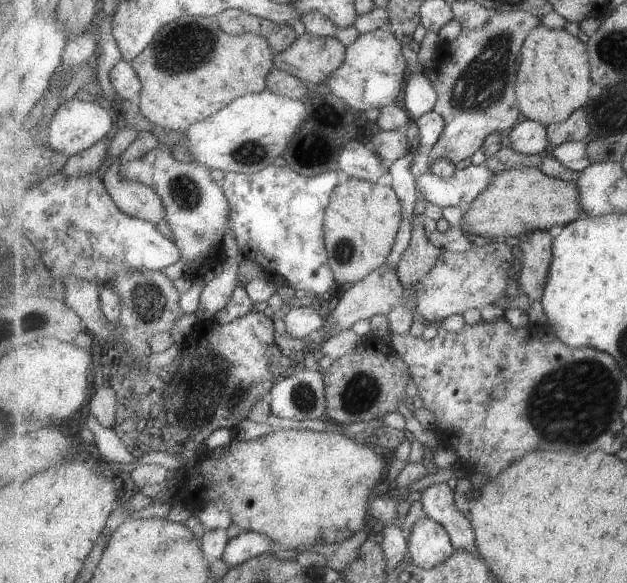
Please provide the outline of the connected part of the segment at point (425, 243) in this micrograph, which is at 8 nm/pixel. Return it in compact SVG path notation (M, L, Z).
M414 215L412 237L398 264L398 274L404 287L416 284L435 268L442 248L437 248L425 230L423 215Z

